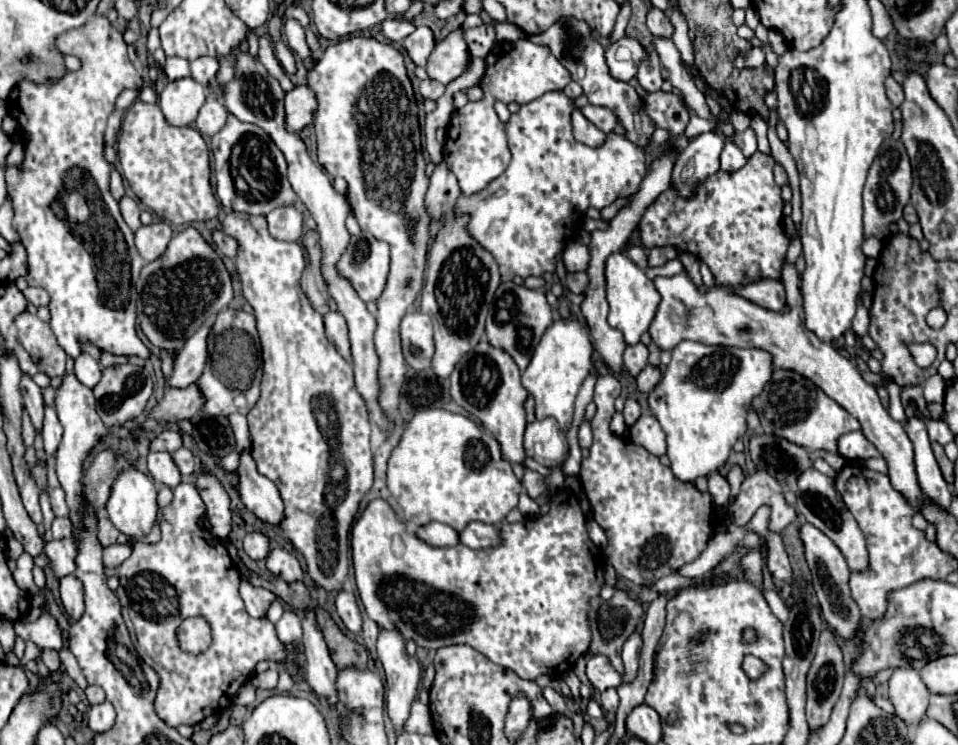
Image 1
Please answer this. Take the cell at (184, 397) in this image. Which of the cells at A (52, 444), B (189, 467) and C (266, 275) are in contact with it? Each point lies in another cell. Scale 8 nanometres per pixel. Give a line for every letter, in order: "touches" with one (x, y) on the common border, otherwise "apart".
A: apart
B: apart
C: apart

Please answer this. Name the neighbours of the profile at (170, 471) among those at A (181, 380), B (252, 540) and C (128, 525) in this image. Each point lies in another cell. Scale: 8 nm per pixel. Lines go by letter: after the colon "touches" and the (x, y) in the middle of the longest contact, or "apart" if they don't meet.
A: apart
B: apart
C: touches (153, 480)

